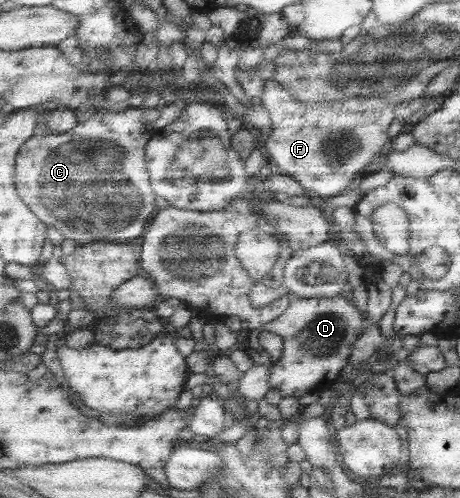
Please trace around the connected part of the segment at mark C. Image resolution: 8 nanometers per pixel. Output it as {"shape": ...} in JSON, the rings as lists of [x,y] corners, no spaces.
{"shape":[[[131,108],[124,112],[101,110],[91,118],[85,118],[79,122],[79,125],[61,135],[56,135],[47,126],[49,115],[45,116],[45,120],[40,127],[36,129],[36,134],[21,148],[18,158],[18,166],[16,171],[17,186],[20,195],[24,201],[29,204],[29,208],[49,226],[48,239],[58,250],[65,238],[75,240],[77,247],[87,246],[96,242],[116,242],[127,244],[133,239],[144,237],[149,225],[147,221],[152,221],[151,217],[159,213],[157,207],[157,193],[153,188],[151,171],[148,168],[148,143],[152,141],[155,134],[149,133],[150,125],[145,119],[145,109]]]}

